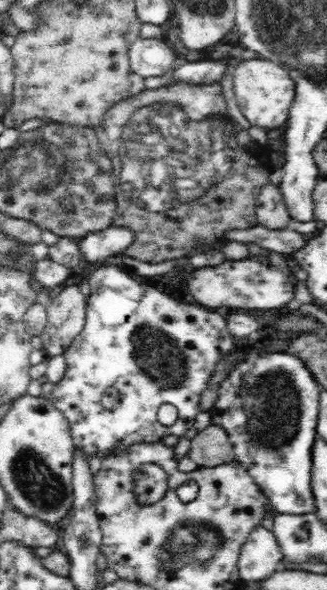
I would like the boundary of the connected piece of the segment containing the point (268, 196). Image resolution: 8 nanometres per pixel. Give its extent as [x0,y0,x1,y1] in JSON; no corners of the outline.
[256,182,292,230]

